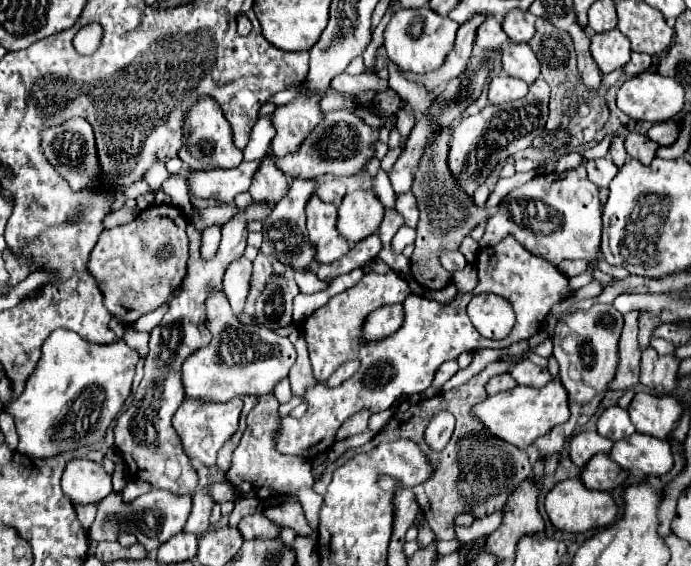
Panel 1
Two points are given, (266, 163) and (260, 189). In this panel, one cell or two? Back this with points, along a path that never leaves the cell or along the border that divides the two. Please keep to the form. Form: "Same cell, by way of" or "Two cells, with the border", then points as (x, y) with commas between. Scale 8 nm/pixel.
Same cell, by way of (271, 186)

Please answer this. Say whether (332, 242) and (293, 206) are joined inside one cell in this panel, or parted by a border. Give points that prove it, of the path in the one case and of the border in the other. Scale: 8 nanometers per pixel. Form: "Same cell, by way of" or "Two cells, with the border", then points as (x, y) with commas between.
Two cells, with the border (314, 265), (315, 249), (308, 241), (306, 207), (310, 197), (315, 194)

